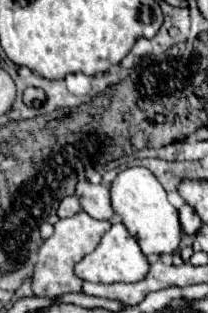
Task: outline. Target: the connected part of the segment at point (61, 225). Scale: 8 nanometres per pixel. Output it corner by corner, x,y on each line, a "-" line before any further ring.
79,211
77,215
69,217
69,219
59,219
55,223
55,233
43,241
43,245
39,247
39,255
37,255
37,263
33,267
33,293
39,297
55,297
61,293
79,293
83,287
83,281
73,273
73,267
79,263
81,257
85,257
87,253
91,253
99,239
103,237
103,233
111,227
109,221
97,221
93,217
89,217
85,211

